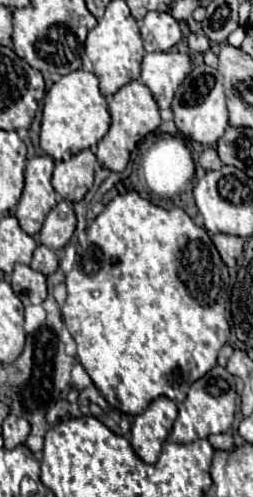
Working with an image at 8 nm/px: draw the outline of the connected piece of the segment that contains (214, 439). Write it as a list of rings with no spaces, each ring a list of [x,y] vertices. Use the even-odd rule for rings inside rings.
[[[216,434],[216,436],[210,436],[208,440],[216,450],[228,450],[234,446],[234,440],[230,434]]]

